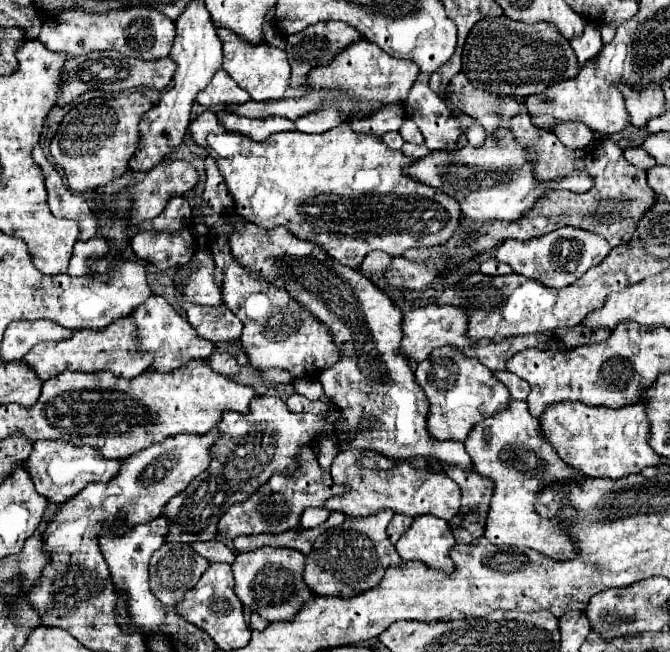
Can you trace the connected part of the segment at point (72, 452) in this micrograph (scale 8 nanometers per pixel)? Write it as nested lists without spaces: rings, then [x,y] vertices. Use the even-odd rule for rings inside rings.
[[[37,441],[27,461],[27,471],[39,495],[43,495],[49,503],[63,503],[69,497],[77,495],[85,485],[95,481],[111,481],[119,475],[121,461],[105,459],[97,449],[85,445],[75,447],[65,441]]]

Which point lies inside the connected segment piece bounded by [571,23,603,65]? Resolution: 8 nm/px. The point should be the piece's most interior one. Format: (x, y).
(589, 44)

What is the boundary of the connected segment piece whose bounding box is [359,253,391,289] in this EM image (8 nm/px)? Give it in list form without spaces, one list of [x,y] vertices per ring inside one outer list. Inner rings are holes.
[[[371,253],[367,255],[367,259],[361,263],[361,273],[365,277],[369,277],[377,287],[381,289],[387,289],[387,283],[383,279],[383,269],[391,263],[391,257],[385,255],[385,253]]]

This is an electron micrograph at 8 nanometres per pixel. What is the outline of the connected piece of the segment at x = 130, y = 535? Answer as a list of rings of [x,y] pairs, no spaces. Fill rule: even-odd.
[[[165,515],[145,523],[145,525],[137,525],[131,531],[127,531],[125,535],[115,535],[113,531],[103,533],[99,537],[101,543],[101,551],[105,555],[105,561],[109,565],[113,583],[119,591],[123,591],[123,595],[127,595],[129,599],[129,613],[131,613],[131,621],[141,627],[147,635],[155,635],[161,633],[159,625],[165,617],[165,609],[163,605],[157,601],[157,597],[149,591],[149,581],[147,581],[147,567],[149,567],[149,559],[151,555],[163,545],[165,535],[169,533],[169,519],[165,519]]]

